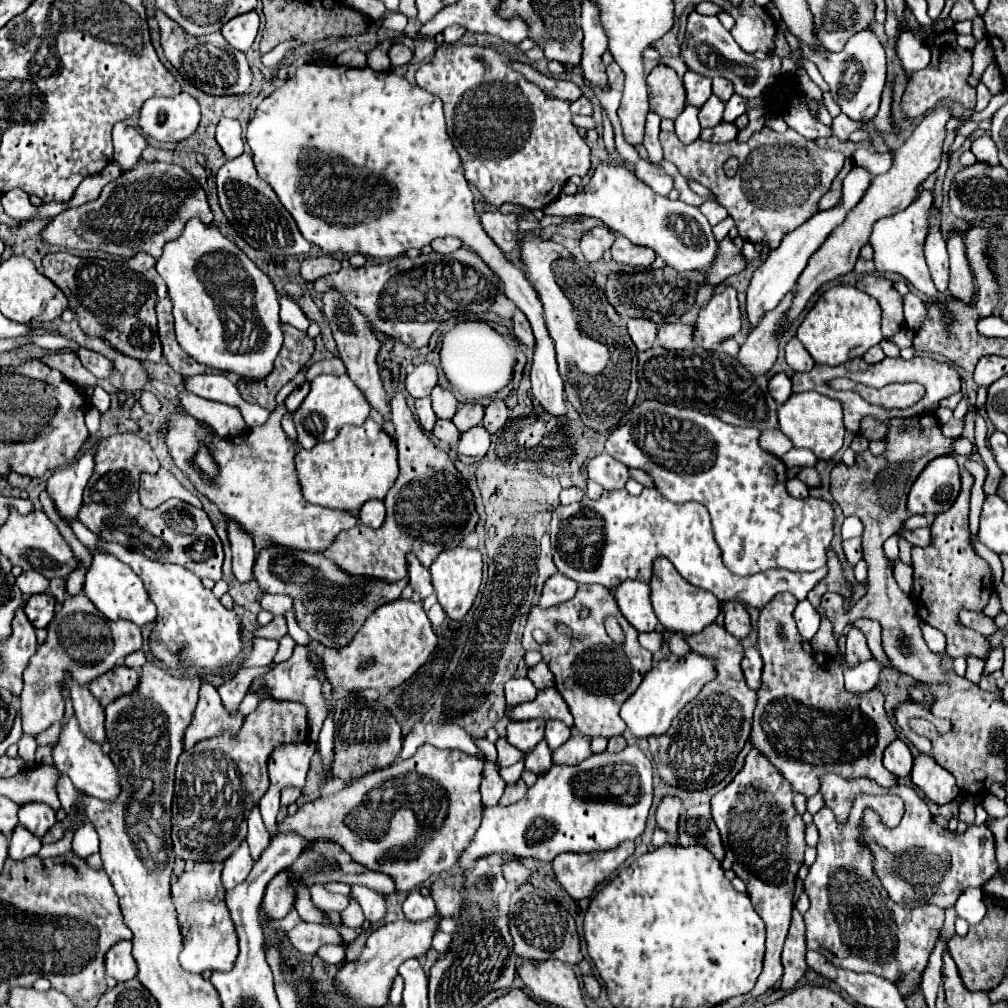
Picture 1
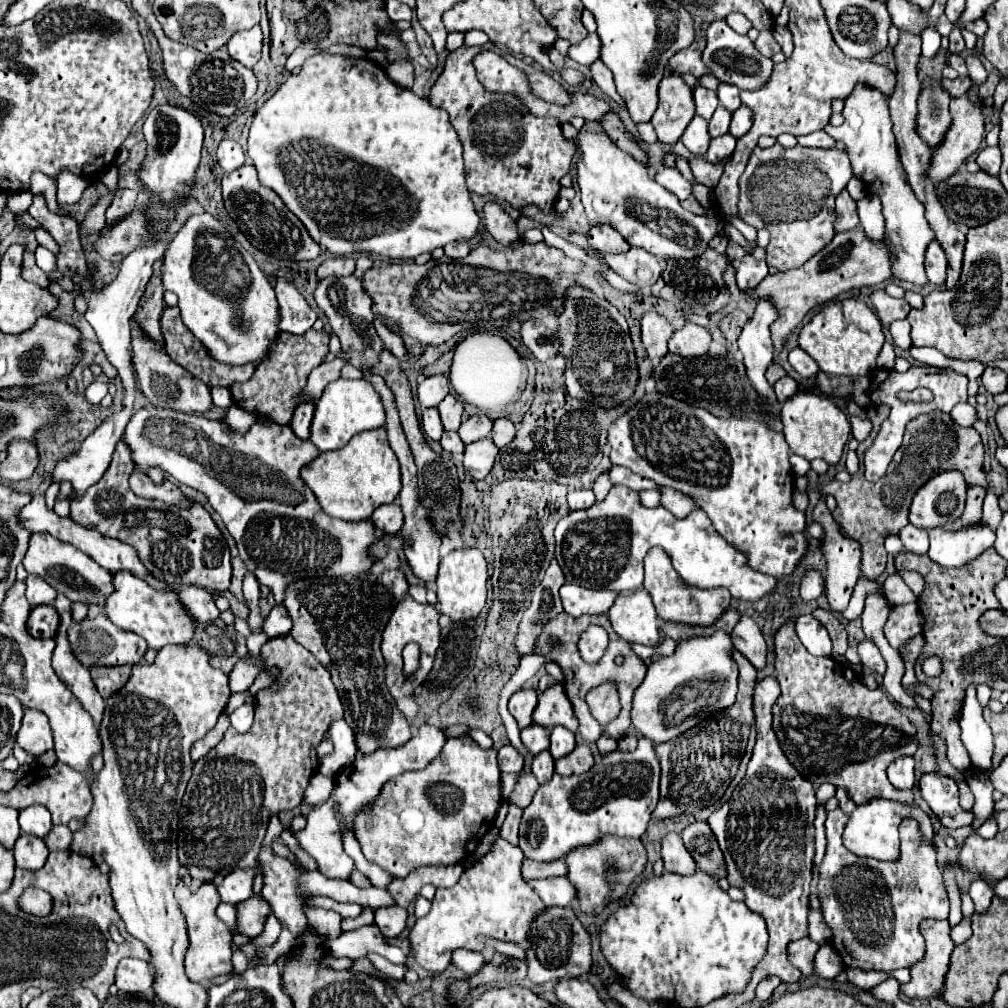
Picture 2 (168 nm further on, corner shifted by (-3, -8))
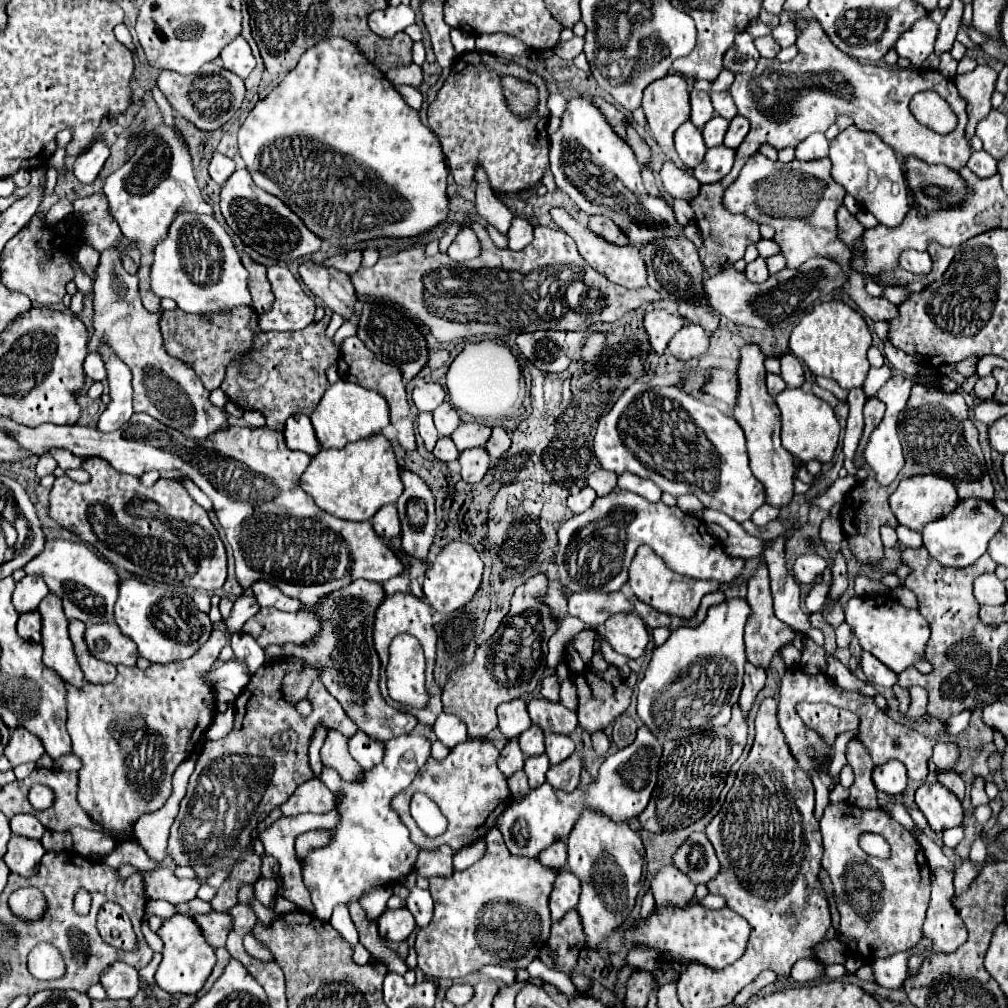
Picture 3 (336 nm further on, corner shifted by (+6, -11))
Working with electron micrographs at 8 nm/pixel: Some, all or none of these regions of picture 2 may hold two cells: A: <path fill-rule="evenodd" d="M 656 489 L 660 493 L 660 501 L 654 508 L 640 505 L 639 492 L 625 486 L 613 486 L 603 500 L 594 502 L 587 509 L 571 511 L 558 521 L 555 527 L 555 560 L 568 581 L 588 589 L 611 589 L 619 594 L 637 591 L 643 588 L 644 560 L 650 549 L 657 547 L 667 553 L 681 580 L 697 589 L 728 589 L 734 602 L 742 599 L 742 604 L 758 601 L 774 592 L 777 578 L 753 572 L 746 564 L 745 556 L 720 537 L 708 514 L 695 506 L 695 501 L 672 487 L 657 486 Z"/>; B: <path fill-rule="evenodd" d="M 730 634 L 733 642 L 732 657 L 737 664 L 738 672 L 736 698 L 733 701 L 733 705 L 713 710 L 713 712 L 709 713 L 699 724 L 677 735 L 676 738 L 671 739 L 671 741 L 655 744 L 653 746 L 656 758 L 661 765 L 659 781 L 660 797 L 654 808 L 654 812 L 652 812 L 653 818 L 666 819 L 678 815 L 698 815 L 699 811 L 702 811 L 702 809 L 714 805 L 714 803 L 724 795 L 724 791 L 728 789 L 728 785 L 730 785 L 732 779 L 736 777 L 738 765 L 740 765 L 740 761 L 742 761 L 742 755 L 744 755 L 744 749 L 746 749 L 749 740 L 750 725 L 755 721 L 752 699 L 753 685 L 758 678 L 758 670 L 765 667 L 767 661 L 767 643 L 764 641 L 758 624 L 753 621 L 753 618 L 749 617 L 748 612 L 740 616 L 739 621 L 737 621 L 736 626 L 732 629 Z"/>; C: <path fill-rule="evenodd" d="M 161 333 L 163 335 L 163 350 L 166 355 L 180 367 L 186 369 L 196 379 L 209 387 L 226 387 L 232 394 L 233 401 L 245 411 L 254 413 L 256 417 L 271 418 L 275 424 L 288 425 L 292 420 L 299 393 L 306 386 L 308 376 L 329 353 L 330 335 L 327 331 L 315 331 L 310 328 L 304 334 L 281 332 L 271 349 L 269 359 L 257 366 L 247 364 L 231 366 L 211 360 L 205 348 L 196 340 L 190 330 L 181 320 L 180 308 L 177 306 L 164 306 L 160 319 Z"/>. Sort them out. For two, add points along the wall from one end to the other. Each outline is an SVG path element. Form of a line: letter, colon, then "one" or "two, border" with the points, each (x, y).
A: two, border (659, 504), (677, 517), (687, 515), (695, 506)
B: two, border (733, 648), (738, 650), (757, 670)
C: two, border (255, 366), (253, 373), (244, 382), (235, 382), (229, 388)

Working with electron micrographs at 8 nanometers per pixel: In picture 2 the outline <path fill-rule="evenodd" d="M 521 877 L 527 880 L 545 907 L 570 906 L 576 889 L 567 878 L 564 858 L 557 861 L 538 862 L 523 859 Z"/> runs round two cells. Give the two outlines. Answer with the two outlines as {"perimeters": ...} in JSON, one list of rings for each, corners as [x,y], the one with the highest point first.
{"perimeters":[[[[526,858],[522,861],[521,877],[525,880],[565,876],[567,876],[567,868],[564,858],[550,862],[538,862]]],[[[567,876],[551,877],[546,879],[527,880],[536,896],[542,900],[545,907],[570,906],[576,896],[576,889]]]]}

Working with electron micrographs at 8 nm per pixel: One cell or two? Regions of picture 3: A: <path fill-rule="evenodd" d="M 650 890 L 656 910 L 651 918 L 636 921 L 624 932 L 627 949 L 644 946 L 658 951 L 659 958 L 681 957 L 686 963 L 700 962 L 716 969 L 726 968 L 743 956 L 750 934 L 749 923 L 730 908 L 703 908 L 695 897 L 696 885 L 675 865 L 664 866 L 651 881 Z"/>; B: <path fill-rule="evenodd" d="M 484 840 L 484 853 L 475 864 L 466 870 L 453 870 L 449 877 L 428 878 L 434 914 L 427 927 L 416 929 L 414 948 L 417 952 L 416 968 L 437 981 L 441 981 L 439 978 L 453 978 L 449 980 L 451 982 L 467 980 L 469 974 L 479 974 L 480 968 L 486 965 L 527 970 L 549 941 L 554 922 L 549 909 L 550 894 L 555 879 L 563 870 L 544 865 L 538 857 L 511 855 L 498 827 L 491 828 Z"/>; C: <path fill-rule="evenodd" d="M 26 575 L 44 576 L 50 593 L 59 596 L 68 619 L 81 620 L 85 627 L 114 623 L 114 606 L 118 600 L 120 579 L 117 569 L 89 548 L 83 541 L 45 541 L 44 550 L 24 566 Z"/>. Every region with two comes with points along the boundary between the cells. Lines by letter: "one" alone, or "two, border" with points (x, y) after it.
A: two, border (695, 898), (683, 909), (667, 906), (656, 910)
B: one
C: one

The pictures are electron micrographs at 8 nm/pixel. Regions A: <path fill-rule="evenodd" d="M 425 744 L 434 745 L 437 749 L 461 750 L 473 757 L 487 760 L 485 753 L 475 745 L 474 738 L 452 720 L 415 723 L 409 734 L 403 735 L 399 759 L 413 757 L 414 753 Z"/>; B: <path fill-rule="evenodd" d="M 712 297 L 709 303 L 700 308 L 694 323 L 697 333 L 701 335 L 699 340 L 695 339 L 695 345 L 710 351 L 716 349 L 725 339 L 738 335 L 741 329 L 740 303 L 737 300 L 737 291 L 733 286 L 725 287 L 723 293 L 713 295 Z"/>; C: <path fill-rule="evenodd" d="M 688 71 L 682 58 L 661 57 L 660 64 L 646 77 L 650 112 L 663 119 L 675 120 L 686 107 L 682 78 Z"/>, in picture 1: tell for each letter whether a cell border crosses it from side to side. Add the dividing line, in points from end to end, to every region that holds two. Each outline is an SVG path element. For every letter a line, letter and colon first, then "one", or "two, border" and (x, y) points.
A: one
B: one
C: two, border (660, 64), (664, 63), (670, 66), (681, 78)

